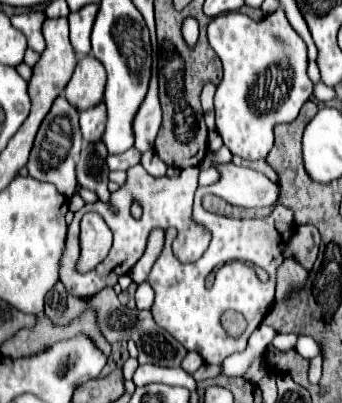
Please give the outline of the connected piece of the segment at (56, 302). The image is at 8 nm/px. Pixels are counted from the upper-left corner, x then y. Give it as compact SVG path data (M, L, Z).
M63 282L55 284L55 288L49 292L47 304L45 304L45 312L55 324L65 324L65 322L73 320L75 316L79 316L83 312L83 308L85 308L85 304L79 298L67 296Z

